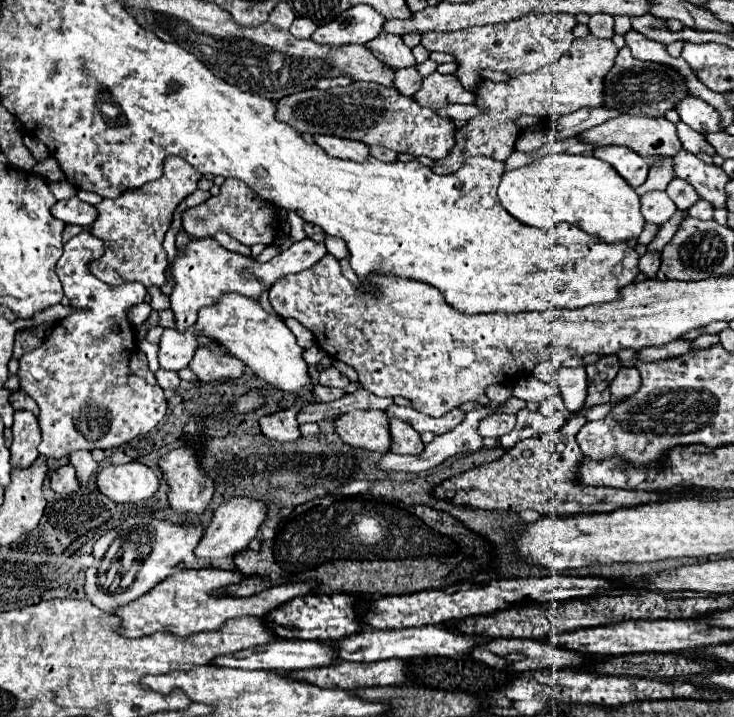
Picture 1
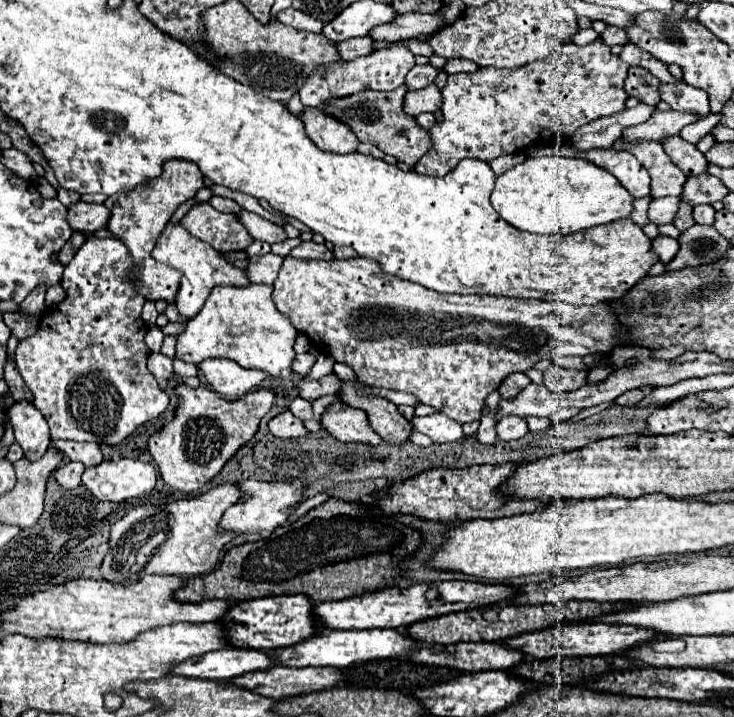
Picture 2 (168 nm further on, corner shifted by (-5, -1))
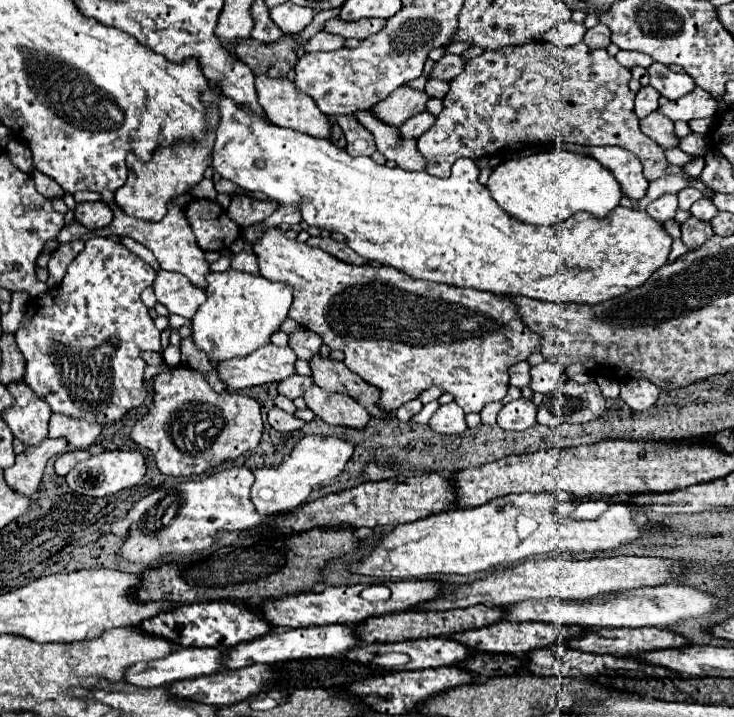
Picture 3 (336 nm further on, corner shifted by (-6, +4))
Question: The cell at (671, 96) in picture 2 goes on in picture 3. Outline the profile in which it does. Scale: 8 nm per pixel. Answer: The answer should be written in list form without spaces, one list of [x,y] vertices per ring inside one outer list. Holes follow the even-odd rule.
[[[653,63],[647,69],[649,77],[651,77],[651,87],[655,87],[663,97],[679,99],[695,89],[695,81],[687,73],[679,75],[679,73],[667,71],[667,69],[669,67],[663,63]]]

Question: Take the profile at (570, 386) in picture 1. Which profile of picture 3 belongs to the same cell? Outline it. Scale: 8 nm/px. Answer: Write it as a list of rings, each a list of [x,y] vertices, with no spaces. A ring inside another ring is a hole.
[[[543,361],[543,363],[535,365],[531,369],[531,377],[533,377],[533,381],[529,387],[537,393],[543,393],[543,395],[555,391],[561,383],[565,383],[569,379],[565,369],[557,363],[551,363],[551,361]]]

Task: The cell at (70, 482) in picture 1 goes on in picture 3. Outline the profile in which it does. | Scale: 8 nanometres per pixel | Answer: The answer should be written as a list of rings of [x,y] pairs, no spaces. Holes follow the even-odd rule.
[[[67,451],[55,459],[55,473],[59,477],[65,477],[79,461],[85,461],[89,457],[89,451]]]

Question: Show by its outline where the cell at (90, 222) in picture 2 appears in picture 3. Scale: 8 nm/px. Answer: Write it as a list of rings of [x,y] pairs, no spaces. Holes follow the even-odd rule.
[[[95,201],[95,203],[77,203],[75,207],[75,219],[87,229],[103,229],[111,223],[113,211],[107,207],[105,201]]]

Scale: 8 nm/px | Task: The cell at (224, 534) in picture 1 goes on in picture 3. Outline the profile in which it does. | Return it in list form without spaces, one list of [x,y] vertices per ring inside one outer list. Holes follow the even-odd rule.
[[[325,435],[303,437],[295,445],[293,455],[285,463],[281,463],[279,467],[271,467],[271,469],[265,467],[265,469],[253,471],[255,483],[251,489],[251,499],[253,499],[257,513],[259,515],[279,515],[279,513],[289,513],[297,509],[301,503],[305,503],[305,499],[309,497],[315,485],[335,479],[343,471],[351,455],[353,455],[353,447],[343,439],[325,437]]]

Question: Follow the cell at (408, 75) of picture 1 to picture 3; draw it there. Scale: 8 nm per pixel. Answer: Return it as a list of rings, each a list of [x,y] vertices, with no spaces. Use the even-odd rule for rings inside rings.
[[[443,55],[443,57],[435,63],[429,79],[451,81],[453,77],[457,77],[457,75],[463,71],[463,65],[465,65],[465,61],[461,59],[461,55]]]

